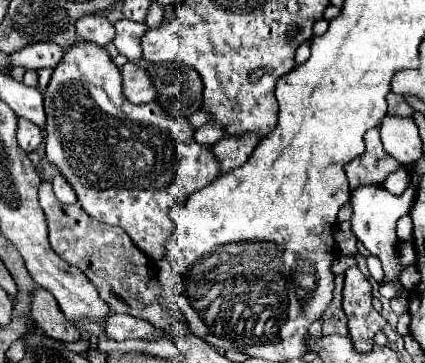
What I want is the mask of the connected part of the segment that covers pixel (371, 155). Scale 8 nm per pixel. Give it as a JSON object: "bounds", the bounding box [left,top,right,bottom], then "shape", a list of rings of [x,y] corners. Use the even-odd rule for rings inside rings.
{"bounds":[345,126,401,192],"shape":[[[379,126],[365,134],[365,144],[367,144],[367,150],[345,166],[345,174],[349,180],[351,192],[357,190],[359,186],[367,186],[367,184],[381,186],[385,182],[385,178],[401,166],[393,156],[389,156],[383,150]]]}

